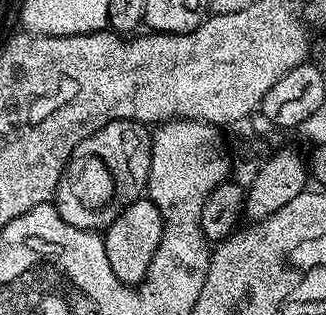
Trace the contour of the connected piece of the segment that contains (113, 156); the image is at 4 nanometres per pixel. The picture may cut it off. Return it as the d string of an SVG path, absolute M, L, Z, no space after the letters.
M115 121L74 147L54 198L59 217L76 228L103 231L127 205L141 200L152 162L152 139L144 129L139 121Z

